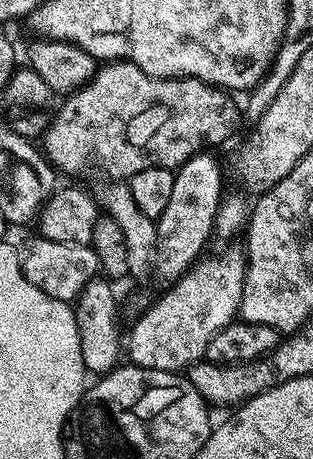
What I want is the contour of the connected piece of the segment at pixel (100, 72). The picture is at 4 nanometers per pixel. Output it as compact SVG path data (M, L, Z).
M109 61L98 66L86 87L80 87L62 102L65 104L43 136L43 151L49 163L61 172L79 170L81 151L89 150L113 181L129 181L137 171L147 170L151 164L176 169L192 155L209 149L212 143L232 137L237 127L237 103L233 99L236 98L230 92L198 79L152 79L133 63Z

